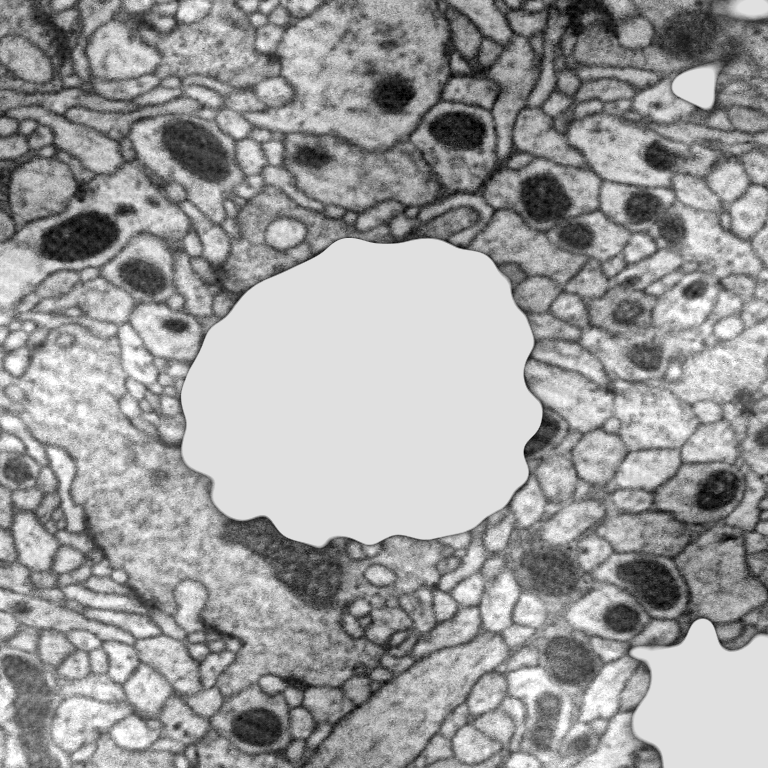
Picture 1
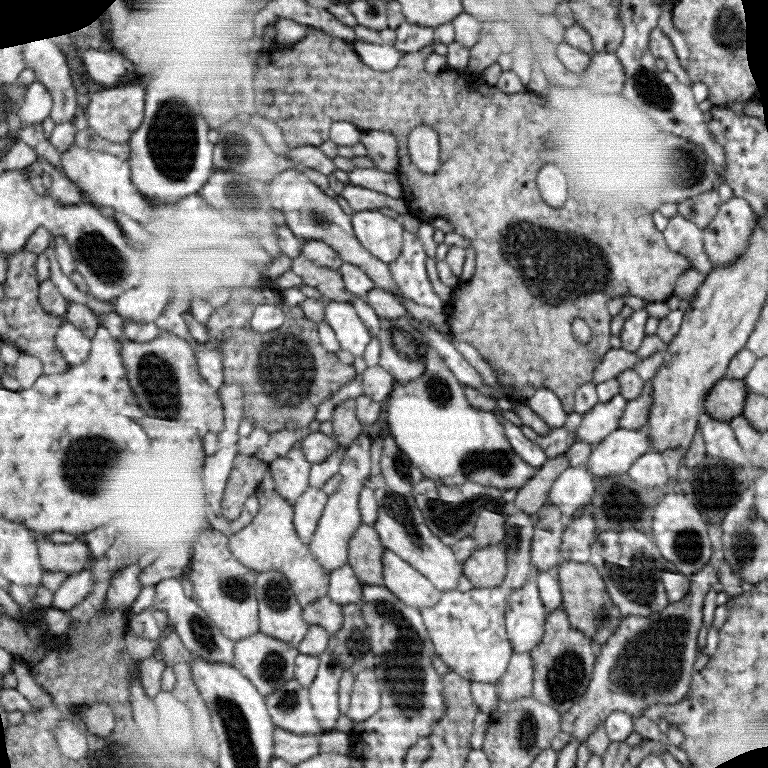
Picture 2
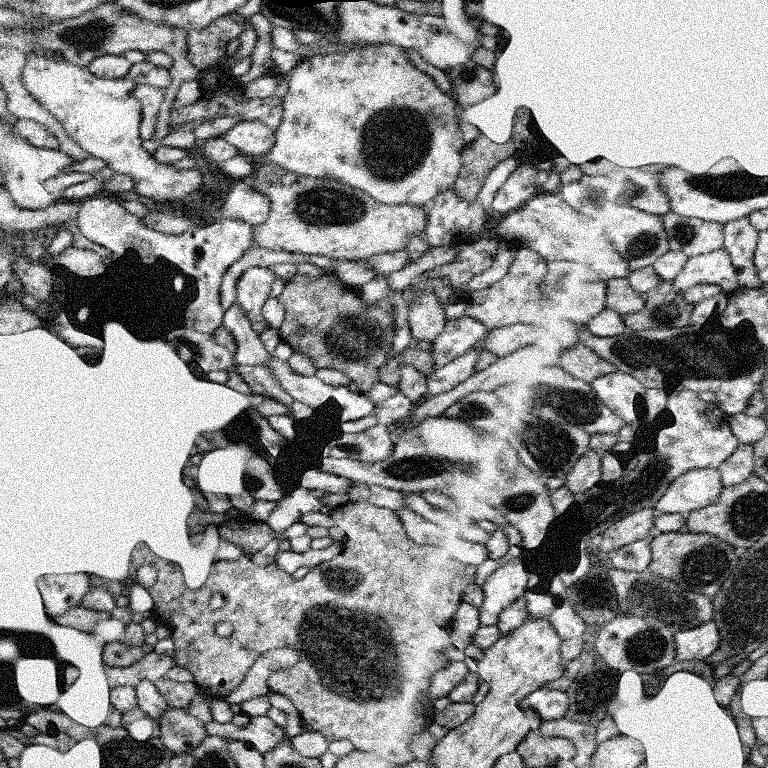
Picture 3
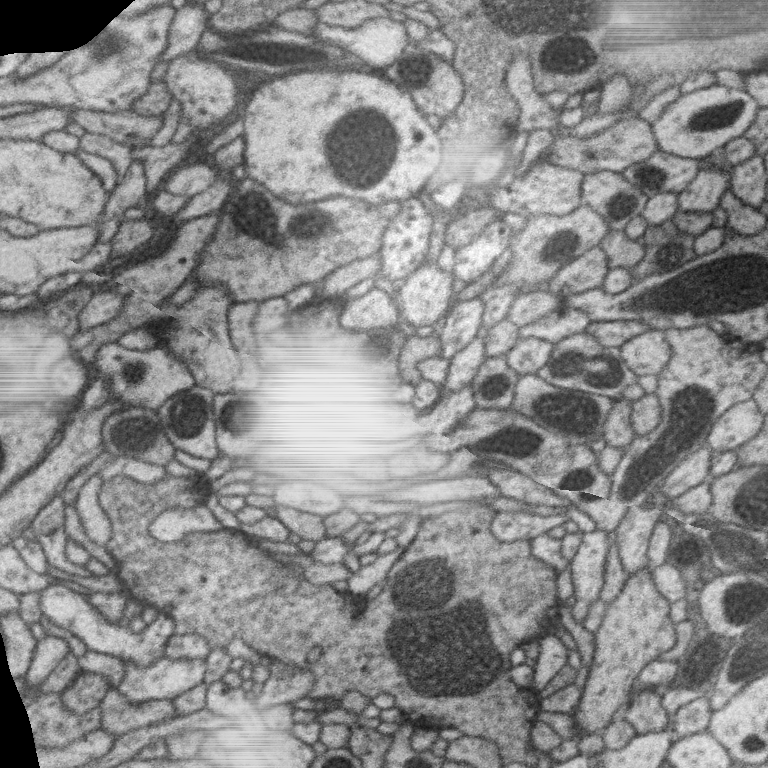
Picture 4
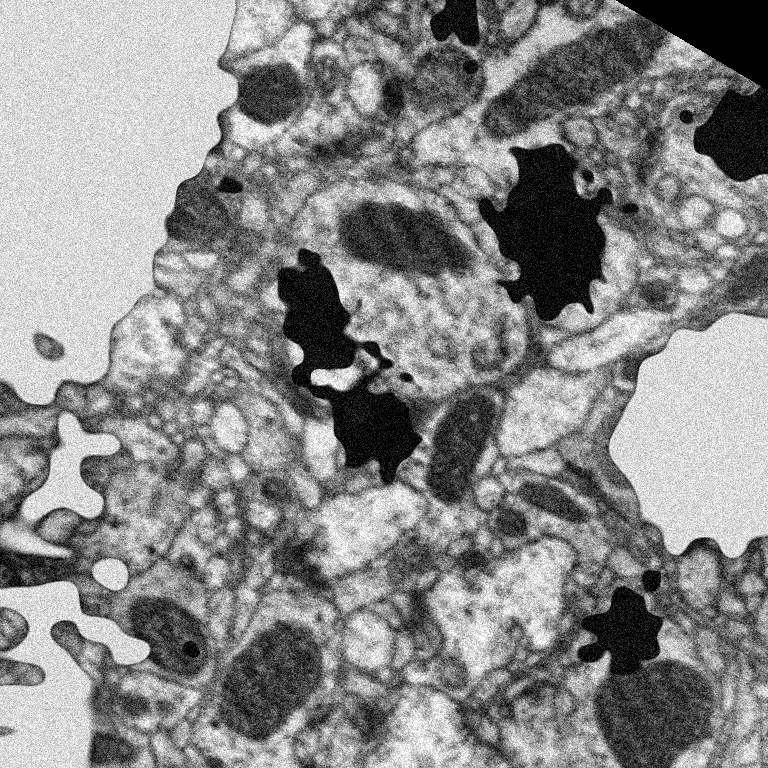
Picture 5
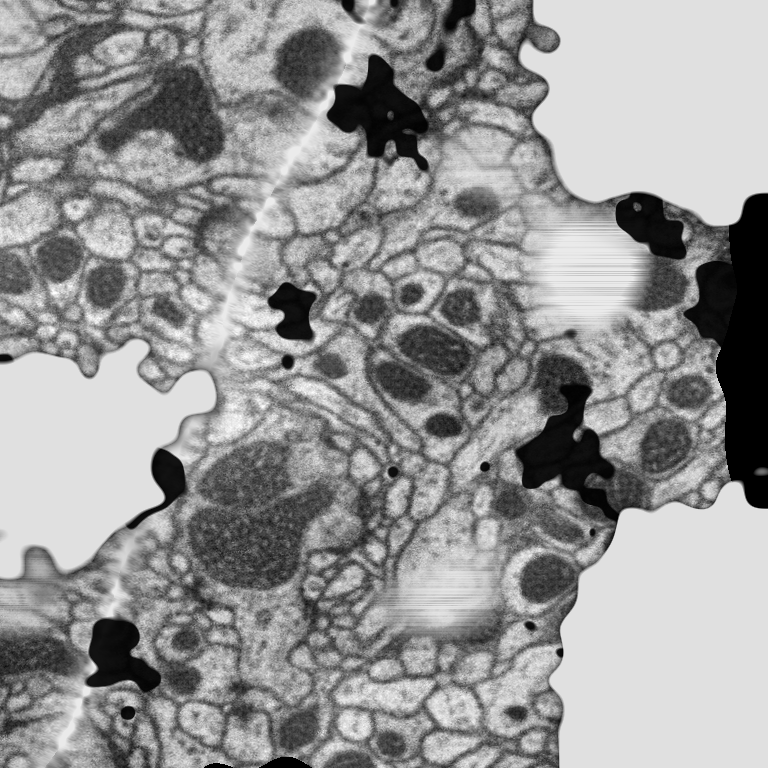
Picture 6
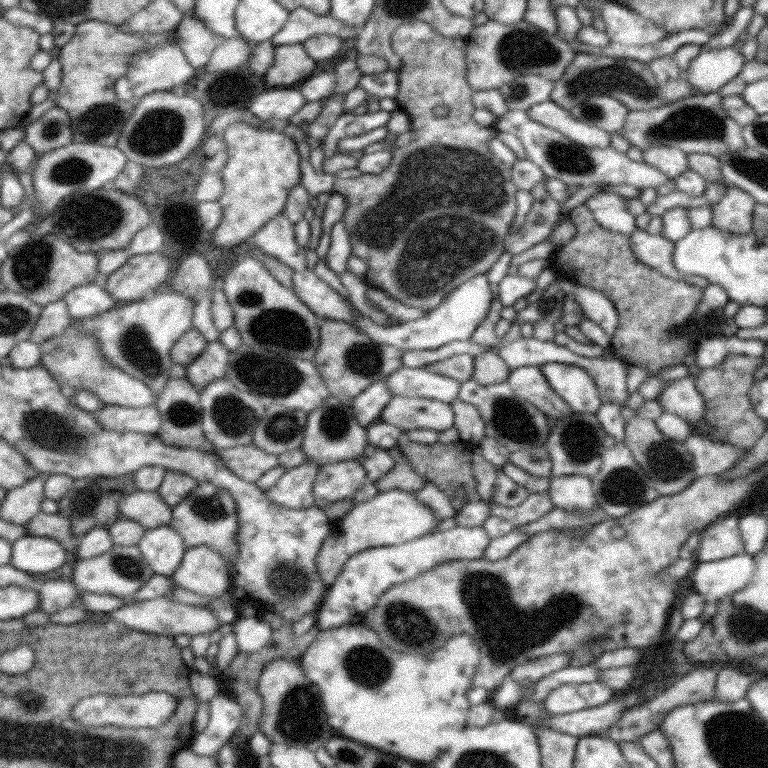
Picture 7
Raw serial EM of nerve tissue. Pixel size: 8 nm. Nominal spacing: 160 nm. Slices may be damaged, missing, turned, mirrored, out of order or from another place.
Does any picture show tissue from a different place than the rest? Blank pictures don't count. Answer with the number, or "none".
5

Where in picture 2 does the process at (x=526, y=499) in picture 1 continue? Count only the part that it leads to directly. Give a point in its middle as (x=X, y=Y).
(x=574, y=489)

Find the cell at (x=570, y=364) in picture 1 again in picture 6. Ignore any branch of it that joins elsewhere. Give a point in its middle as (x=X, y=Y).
(x=543, y=323)

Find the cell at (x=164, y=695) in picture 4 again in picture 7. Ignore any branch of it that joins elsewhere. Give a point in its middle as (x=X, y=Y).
(x=749, y=266)

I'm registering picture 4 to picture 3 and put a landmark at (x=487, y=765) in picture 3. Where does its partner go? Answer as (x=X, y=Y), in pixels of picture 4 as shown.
(x=601, y=739)

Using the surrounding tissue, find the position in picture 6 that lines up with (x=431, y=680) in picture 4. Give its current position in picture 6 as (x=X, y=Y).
(x=221, y=567)

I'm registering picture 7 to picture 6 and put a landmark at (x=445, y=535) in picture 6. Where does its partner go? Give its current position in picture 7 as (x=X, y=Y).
(x=257, y=184)

